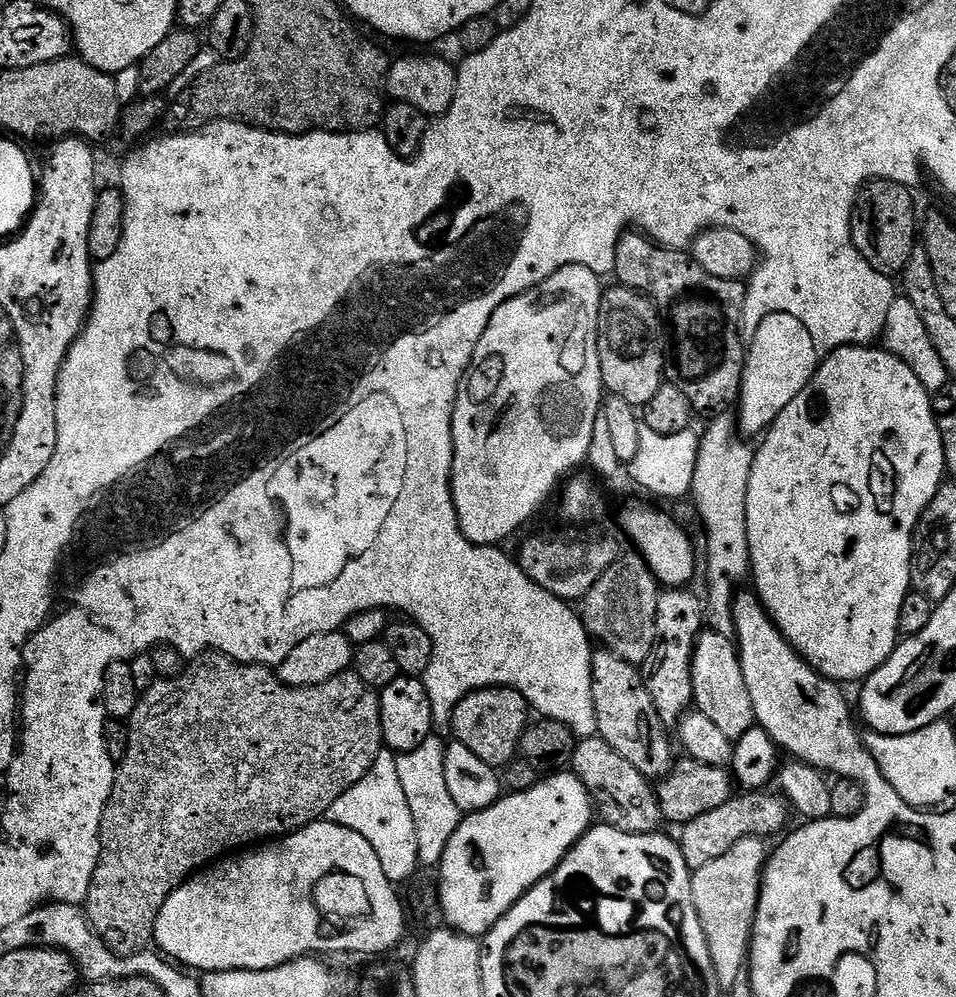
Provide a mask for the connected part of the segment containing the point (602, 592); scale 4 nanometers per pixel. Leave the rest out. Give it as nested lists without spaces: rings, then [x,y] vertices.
[[[638,554],[620,555],[606,570],[606,574],[602,574],[602,578],[598,578],[598,582],[594,582],[594,586],[590,586],[590,590],[582,601],[582,607],[584,607],[584,612],[582,608],[582,619],[589,637],[601,649],[612,652],[618,658],[637,666],[643,665],[652,653],[652,647],[656,641],[656,615],[661,591],[661,585],[642,556]]]

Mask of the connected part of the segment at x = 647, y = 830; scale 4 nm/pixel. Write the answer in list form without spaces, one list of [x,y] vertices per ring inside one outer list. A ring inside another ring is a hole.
[[[599,735],[581,739],[572,755],[571,771],[586,786],[599,819],[611,828],[622,830],[626,834],[647,836],[655,833],[662,824],[660,802],[656,798],[655,787],[649,777],[643,776],[618,750],[610,750],[610,746]]]

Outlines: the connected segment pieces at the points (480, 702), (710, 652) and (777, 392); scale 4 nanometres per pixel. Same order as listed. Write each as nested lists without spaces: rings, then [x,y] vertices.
[[[478,688],[458,702],[452,712],[450,726],[455,743],[466,746],[482,762],[500,770],[517,759],[520,739],[530,723],[530,709],[526,698],[513,688]]]
[[[711,630],[701,631],[692,655],[692,699],[695,711],[706,714],[706,718],[710,718],[710,722],[714,722],[714,726],[733,742],[740,740],[742,734],[756,724],[750,692],[742,678],[740,653],[732,636]]]
[[[770,314],[757,323],[756,331],[751,333],[750,343],[744,358],[744,377],[740,383],[740,399],[738,401],[738,428],[745,437],[759,437],[771,428],[778,414],[802,394],[802,390],[810,382],[818,367],[818,353],[814,346],[814,338],[810,338],[810,330],[794,314]]]

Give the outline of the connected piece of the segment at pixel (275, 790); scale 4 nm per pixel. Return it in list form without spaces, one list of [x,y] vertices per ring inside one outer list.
[[[204,654],[193,659],[185,667],[181,676],[172,680],[157,678],[141,695],[134,714],[126,722],[128,725],[128,749],[118,762],[116,781],[106,810],[102,814],[100,827],[100,861],[94,870],[92,885],[86,901],[86,915],[102,942],[110,946],[119,956],[134,956],[149,947],[156,935],[156,919],[170,894],[178,890],[193,874],[205,866],[219,861],[233,850],[248,850],[265,842],[289,836],[315,820],[327,817],[330,806],[357,784],[370,770],[372,763],[385,747],[380,717],[380,697],[377,689],[370,688],[349,670],[330,678],[325,684],[290,688],[280,680],[271,667],[263,664],[239,664],[229,656]]]

